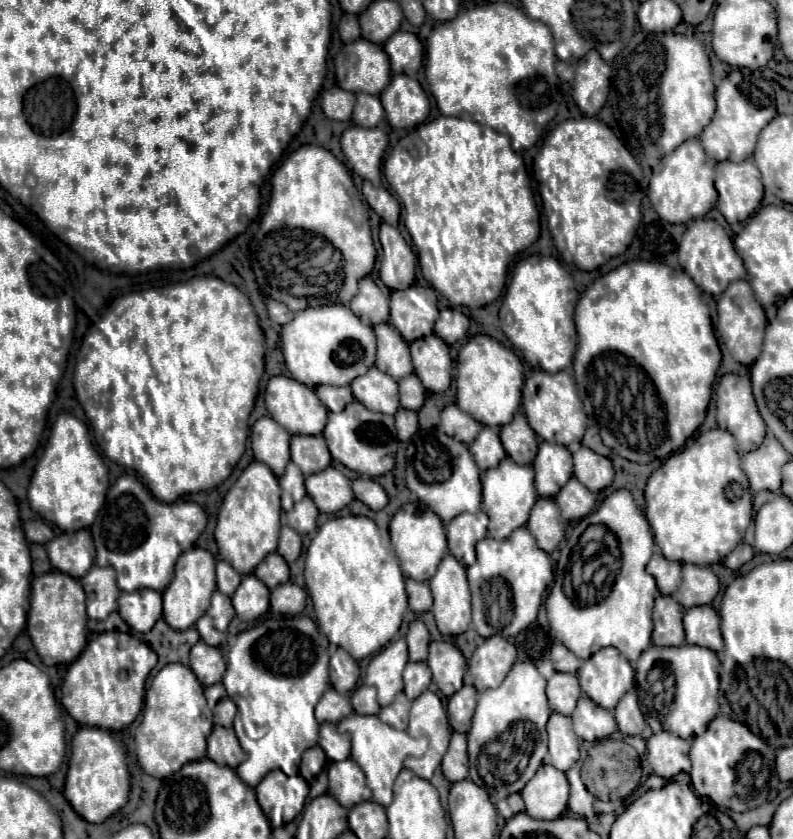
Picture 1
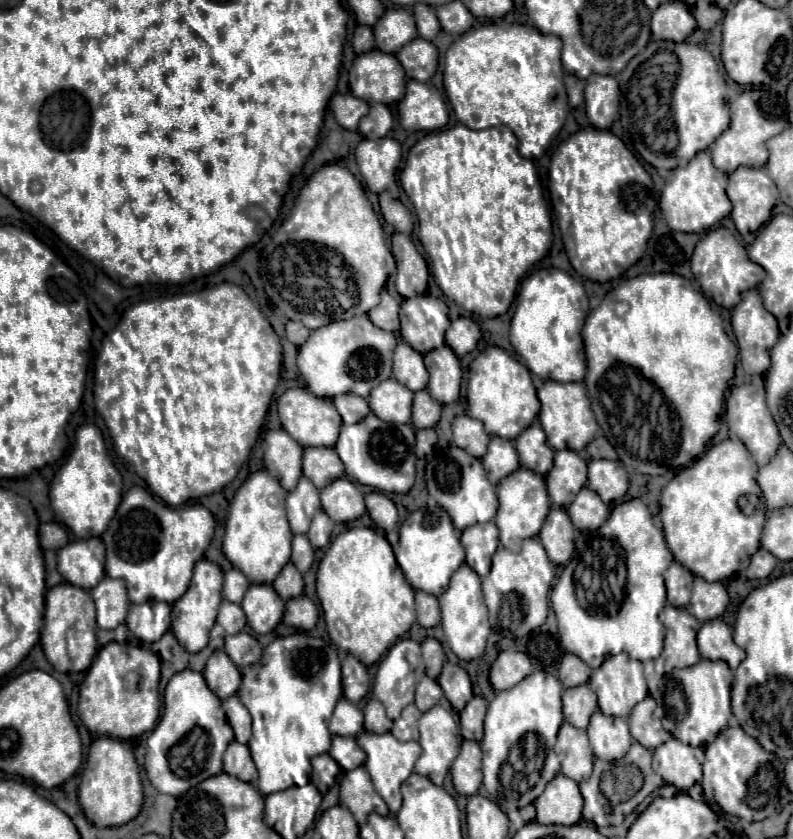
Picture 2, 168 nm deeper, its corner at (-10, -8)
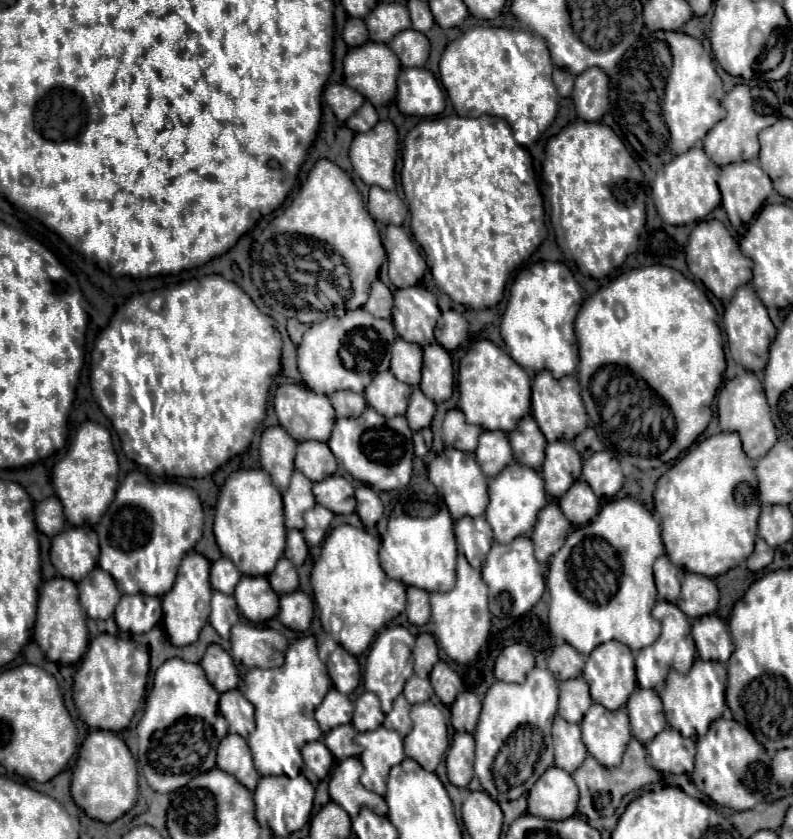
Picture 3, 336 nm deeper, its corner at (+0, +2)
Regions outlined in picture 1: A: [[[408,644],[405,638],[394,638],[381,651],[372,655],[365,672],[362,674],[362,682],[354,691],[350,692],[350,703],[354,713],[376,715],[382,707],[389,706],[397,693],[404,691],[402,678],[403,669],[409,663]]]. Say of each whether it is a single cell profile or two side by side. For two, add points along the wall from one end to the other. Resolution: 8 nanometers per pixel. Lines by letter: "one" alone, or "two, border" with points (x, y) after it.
A: two, border (362, 683), (371, 685), (375, 689), (376, 702), (381, 707)

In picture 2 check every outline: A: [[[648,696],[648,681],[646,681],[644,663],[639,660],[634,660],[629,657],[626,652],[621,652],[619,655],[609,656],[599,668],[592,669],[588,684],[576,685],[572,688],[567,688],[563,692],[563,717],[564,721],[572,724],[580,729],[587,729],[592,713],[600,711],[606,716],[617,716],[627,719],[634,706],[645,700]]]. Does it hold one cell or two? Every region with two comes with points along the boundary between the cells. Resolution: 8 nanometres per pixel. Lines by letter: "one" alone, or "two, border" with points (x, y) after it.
A: two, border (588, 684), (588, 687), (595, 695), (595, 702), (599, 709)

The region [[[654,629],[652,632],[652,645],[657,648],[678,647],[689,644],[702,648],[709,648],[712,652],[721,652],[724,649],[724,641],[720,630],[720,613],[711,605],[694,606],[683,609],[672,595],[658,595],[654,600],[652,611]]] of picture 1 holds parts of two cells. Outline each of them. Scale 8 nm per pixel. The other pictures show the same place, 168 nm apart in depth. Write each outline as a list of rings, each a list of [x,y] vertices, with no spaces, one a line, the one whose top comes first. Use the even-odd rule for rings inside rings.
[[[658,595],[654,600],[652,645],[657,648],[678,647],[686,643],[684,609],[672,595]]]
[[[711,605],[694,606],[684,611],[683,625],[686,644],[721,652],[724,641],[720,630],[720,613]]]

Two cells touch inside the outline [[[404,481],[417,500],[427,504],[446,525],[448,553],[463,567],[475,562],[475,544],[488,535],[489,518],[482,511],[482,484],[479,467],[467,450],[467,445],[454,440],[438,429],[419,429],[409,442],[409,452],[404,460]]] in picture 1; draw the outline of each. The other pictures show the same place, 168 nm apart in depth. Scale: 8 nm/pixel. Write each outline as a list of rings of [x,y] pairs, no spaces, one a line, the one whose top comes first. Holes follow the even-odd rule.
[[[419,429],[409,442],[404,460],[404,481],[417,500],[436,512],[444,525],[463,512],[477,513],[482,509],[482,484],[479,467],[467,450],[467,445],[454,440],[438,429]]]
[[[485,511],[477,513],[463,512],[446,525],[448,553],[463,567],[475,562],[475,544],[488,535],[489,518]]]

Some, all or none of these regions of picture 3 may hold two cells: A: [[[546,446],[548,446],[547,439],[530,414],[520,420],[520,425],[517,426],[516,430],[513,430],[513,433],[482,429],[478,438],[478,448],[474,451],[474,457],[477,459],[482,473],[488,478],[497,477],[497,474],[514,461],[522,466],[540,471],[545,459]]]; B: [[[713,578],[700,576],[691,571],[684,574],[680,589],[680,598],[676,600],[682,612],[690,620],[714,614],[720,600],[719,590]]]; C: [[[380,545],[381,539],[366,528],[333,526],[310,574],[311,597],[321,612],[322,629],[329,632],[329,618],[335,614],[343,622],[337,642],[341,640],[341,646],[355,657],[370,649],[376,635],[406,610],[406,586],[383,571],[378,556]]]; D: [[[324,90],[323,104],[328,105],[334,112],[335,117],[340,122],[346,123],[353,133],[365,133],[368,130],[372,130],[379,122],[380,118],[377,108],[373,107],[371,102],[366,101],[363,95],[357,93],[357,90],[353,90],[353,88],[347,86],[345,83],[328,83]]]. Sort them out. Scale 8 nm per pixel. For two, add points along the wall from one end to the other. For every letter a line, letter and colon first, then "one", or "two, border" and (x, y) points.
A: two, border (508, 433), (508, 441), (514, 460)
B: one
C: one
D: two, border (366, 101), (355, 112), (346, 122)

